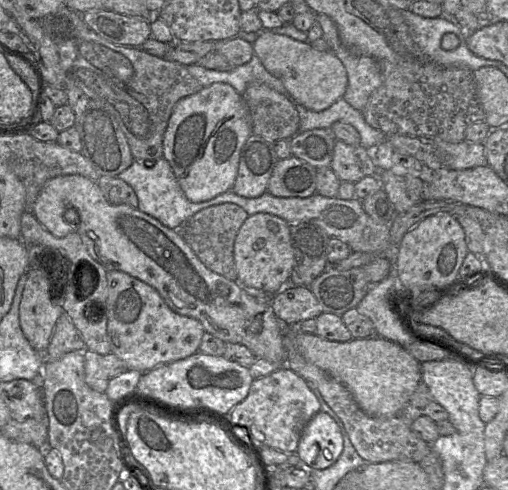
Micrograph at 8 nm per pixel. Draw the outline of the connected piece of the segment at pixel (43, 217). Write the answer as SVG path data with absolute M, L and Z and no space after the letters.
M78 174L58 176L47 181L34 203L32 213L40 224L57 238L64 238L76 232L92 259L107 272L121 271L152 286L172 311L199 320L205 332L224 342L242 344L257 358L284 365L283 326L271 308L270 298L257 297L256 293L244 288L238 281L228 280L208 269L179 231L164 226L138 208L109 203L97 182Z

